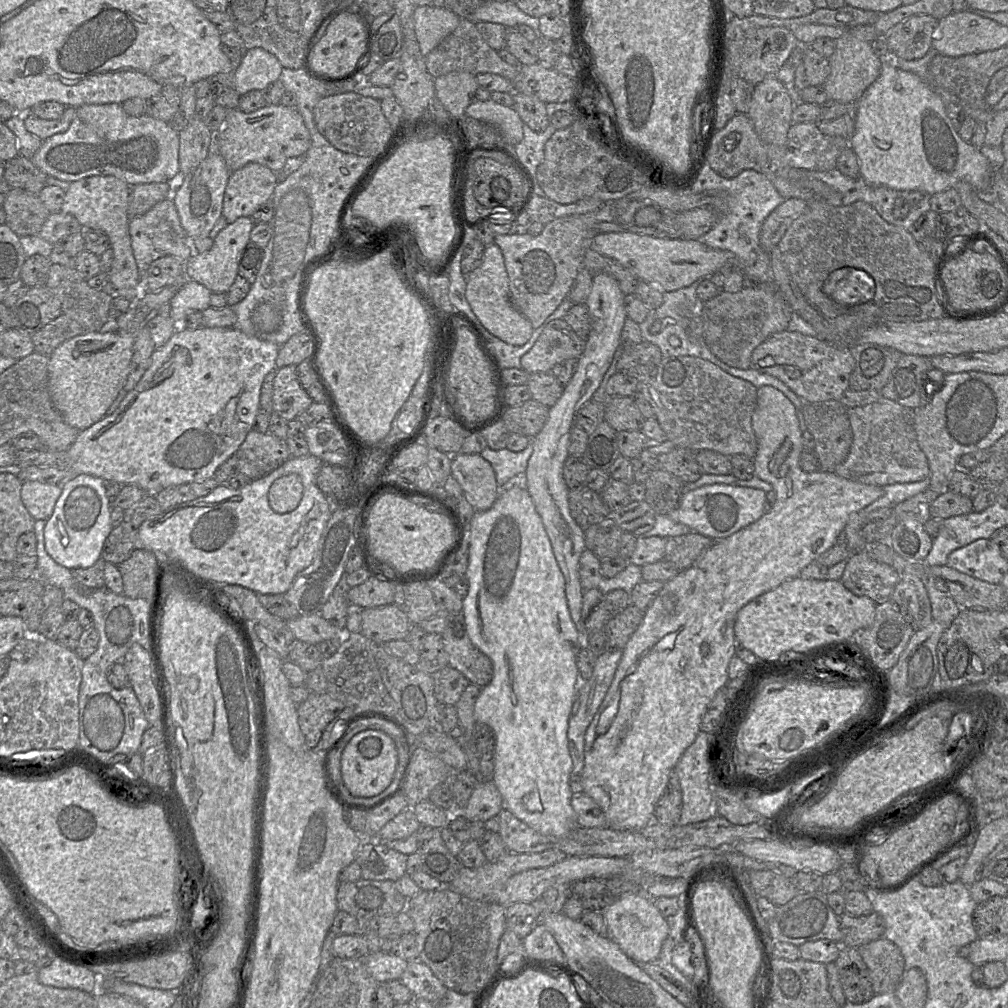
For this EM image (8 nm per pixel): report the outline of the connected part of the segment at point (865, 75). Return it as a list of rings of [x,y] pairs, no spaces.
[[[845,32],[835,40],[835,43],[835,51],[829,58],[831,73],[823,87],[829,96],[829,101],[856,103],[863,92],[878,78],[885,59],[873,52],[869,42],[859,40],[850,32]]]

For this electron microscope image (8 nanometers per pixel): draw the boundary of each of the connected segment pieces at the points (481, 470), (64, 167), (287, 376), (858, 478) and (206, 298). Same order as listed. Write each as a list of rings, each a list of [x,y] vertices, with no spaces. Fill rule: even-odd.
[[[458,453],[453,455],[451,475],[458,481],[464,491],[464,496],[476,512],[489,510],[501,493],[501,488],[497,484],[493,467],[480,454]]]
[[[121,104],[83,105],[76,110],[76,115],[69,128],[55,134],[42,144],[30,158],[33,164],[48,176],[63,181],[74,182],[89,176],[115,176],[125,181],[130,187],[153,182],[176,183],[180,176],[179,136],[170,123],[154,119],[148,115],[138,117],[125,113]]]
[[[296,365],[278,368],[273,382],[273,412],[287,421],[305,411],[313,399],[302,387]]]
[[[880,397],[865,406],[847,409],[853,441],[845,461],[835,473],[847,480],[883,487],[896,483],[913,483],[930,475],[928,460],[920,449],[913,427],[913,409]]]
[[[184,270],[184,283],[169,302],[169,316],[178,326],[189,313],[196,310],[204,311],[211,307],[211,293],[200,283],[187,279]]]

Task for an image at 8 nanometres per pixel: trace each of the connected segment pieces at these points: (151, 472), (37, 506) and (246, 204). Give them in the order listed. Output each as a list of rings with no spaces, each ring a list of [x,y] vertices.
[[[177,327],[171,338],[154,350],[151,363],[134,389],[127,392],[119,407],[108,416],[94,423],[89,428],[79,431],[68,451],[68,473],[73,475],[88,474],[104,481],[113,481],[121,485],[133,484],[142,488],[147,494],[155,495],[159,491],[176,484],[203,481],[212,478],[216,469],[236,451],[252,429],[260,409],[261,387],[265,376],[276,367],[276,358],[280,346],[270,341],[260,340],[245,334],[235,327],[206,327],[195,330]]]
[[[23,481],[21,499],[36,520],[48,520],[53,513],[55,504],[61,495],[61,484],[46,484],[38,481]]]
[[[250,162],[231,172],[224,192],[222,216],[228,223],[240,217],[251,217],[262,204],[271,199],[277,183],[275,172],[259,163]]]

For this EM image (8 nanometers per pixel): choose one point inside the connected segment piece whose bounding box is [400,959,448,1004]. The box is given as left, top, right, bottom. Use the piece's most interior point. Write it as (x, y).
(418, 977)

